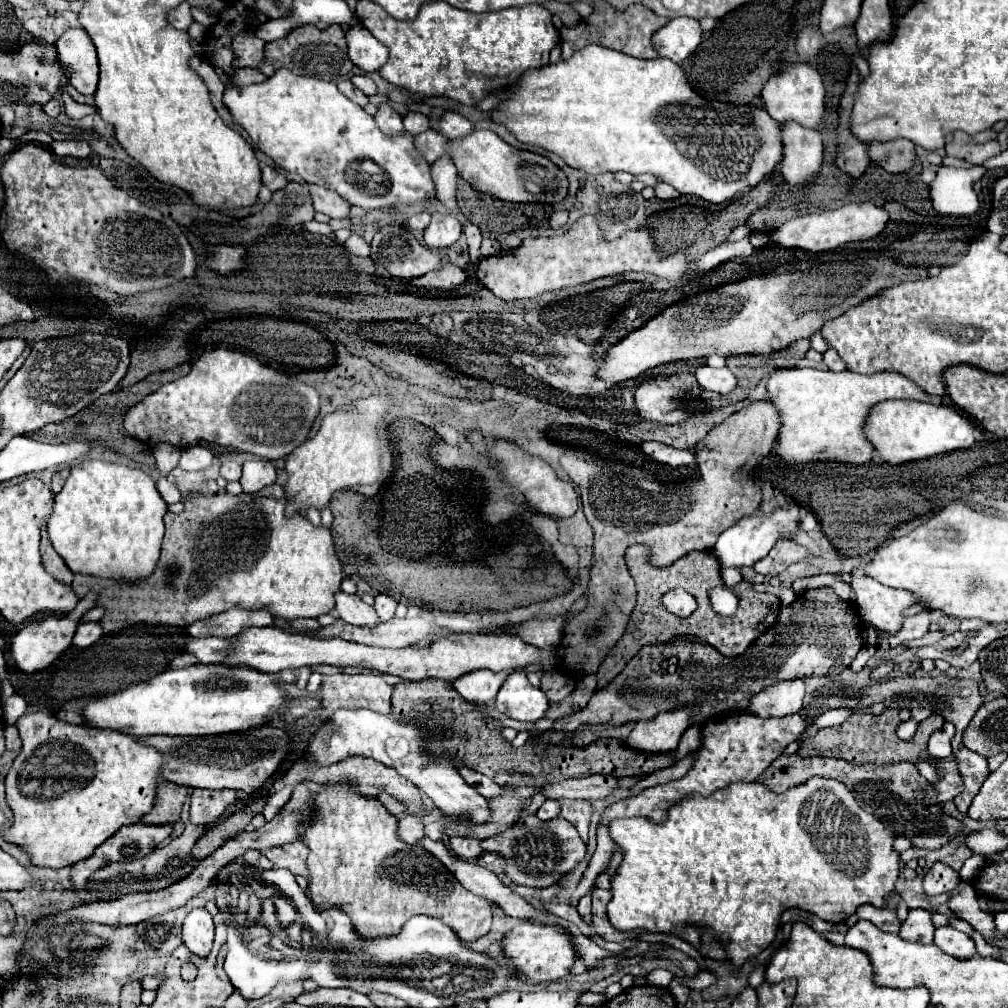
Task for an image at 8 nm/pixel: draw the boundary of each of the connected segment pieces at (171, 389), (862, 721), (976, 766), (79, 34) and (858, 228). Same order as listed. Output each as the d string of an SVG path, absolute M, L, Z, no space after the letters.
M218 347L204 352L184 378L164 384L130 408L124 430L150 448L166 442L182 450L204 440L280 460L308 438L318 414L320 396L312 386L264 366L255 355Z
M886 708L882 716L872 716L872 714L864 714L864 712L856 712L852 714L846 722L842 722L840 726L832 726L832 728L824 728L820 730L820 734L816 734L814 738L806 740L802 744L802 748L798 750L798 754L802 756L828 756L828 758L840 758L840 760L848 760L852 764L864 764L864 762L872 762L872 764L896 764L896 762L912 762L916 764L918 754L926 750L928 746L928 738L934 730L938 730L942 726L942 718L932 714L928 720L924 720L918 726L918 732L914 734L912 740L900 740L896 736L896 726L898 726L898 710Z
M960 748L960 752L956 754L956 762L958 762L960 774L964 778L964 792L954 798L954 804L956 804L958 812L966 814L970 802L980 792L980 786L988 778L990 770L988 770L988 760L980 754L970 752L968 748Z
M82 28L66 30L58 42L60 64L70 70L70 82L80 94L94 94L98 86L98 58L90 36Z
M872 202L846 204L838 210L792 218L786 224L782 224L776 232L772 232L770 238L776 240L784 248L802 248L808 252L828 252L828 250L834 250L834 248L844 246L848 242L870 240L870 238L878 236L884 230L886 222L888 222L888 212L884 208L874 206Z

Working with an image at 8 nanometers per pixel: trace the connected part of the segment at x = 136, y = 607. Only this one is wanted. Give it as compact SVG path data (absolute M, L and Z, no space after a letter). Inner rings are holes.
M278 484L266 486L254 494L240 496L232 496L228 492L220 492L214 496L190 492L184 500L184 512L166 514L162 556L154 574L148 580L140 582L138 586L124 586L116 584L114 580L76 574L72 590L76 592L78 600L82 600L88 592L98 592L96 606L104 608L104 616L100 618L104 634L114 634L122 626L134 624L190 626L196 620L226 612L234 606L246 610L270 608L272 616L284 622L292 622L296 618L318 618L322 614L328 614L334 610L334 592L338 592L344 578L342 564L338 562L334 552L332 534L324 526L314 528L300 514L284 518L284 502L284 488Z

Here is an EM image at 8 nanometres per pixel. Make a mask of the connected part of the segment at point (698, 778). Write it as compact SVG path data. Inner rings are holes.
M736 710L736 712L726 712L720 716L708 718L700 726L702 744L698 750L694 750L694 764L680 780L674 780L668 784L658 784L654 788L646 788L638 796L632 796L628 800L620 800L620 802L616 802L604 810L600 826L598 826L598 848L596 848L594 856L590 858L588 868L586 868L578 888L570 896L570 906L576 908L578 900L592 892L596 876L606 872L612 854L618 850L616 842L612 838L608 838L610 820L644 816L652 822L664 822L668 808L672 808L674 804L680 804L688 796L694 796L694 794L710 796L712 792L724 790L734 782L756 782L758 776L764 774L764 770L784 752L784 748L804 734L806 724L808 724L808 720L802 712L790 714L784 718L758 718L750 712L738 712Z

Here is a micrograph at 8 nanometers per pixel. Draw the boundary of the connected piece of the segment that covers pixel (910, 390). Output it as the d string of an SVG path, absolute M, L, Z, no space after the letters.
M790 368L776 370L770 374L768 384L768 400L780 412L780 432L776 440L774 454L782 458L786 466L792 464L808 464L808 462L848 462L848 464L866 464L872 460L874 446L864 438L862 426L870 412L870 408L882 400L890 398L912 398L920 402L930 402L932 398L924 394L912 380L896 372L878 372L878 374L856 374L850 370L830 372L816 368Z

